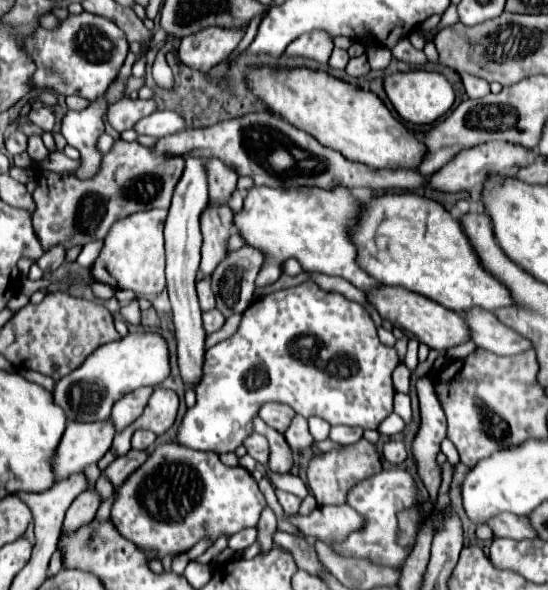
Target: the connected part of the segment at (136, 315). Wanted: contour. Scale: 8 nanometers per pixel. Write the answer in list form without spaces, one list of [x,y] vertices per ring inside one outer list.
[[[134,300],[134,302],[130,302],[128,306],[124,306],[124,308],[122,308],[122,318],[124,318],[124,320],[128,320],[130,324],[140,326],[140,318],[142,318],[142,314],[140,314],[138,300]]]

